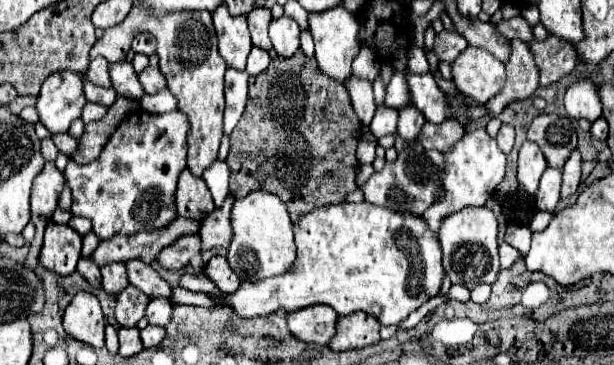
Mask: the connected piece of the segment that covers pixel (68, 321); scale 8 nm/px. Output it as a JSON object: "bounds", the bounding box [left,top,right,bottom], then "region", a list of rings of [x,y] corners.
{"bounds":[63,292,105,348],"region":[[[77,292],[65,308],[63,328],[75,340],[93,348],[105,346],[105,320],[99,300],[93,292]]]}

